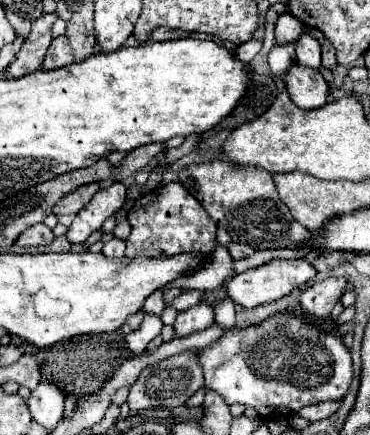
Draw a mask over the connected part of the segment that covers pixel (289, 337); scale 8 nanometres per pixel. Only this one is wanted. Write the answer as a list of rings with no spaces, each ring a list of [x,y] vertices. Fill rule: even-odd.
[[[280,311],[280,313],[276,313],[276,315],[268,317],[268,319],[264,319],[262,323],[252,325],[252,327],[246,327],[246,329],[236,329],[236,327],[234,327],[234,329],[224,331],[224,335],[222,335],[218,341],[214,341],[210,347],[198,351],[198,361],[200,361],[202,369],[204,369],[204,387],[206,387],[206,389],[210,387],[210,389],[216,391],[218,395],[222,395],[228,405],[240,403],[240,405],[254,407],[254,409],[258,411],[258,415],[264,417],[264,419],[290,417],[290,415],[296,415],[296,413],[298,413],[302,407],[306,407],[306,405],[314,405],[314,403],[320,403],[320,401],[338,401],[338,399],[342,399],[342,397],[346,395],[350,383],[352,383],[352,357],[350,357],[350,351],[344,347],[344,343],[342,343],[342,339],[340,339],[338,335],[334,335],[334,333],[324,335],[324,333],[320,333],[316,327],[310,329],[306,323],[294,323],[294,319],[298,319],[298,317],[292,317],[292,313],[288,313],[288,311]],[[266,373],[278,373],[278,379],[268,379]]]

